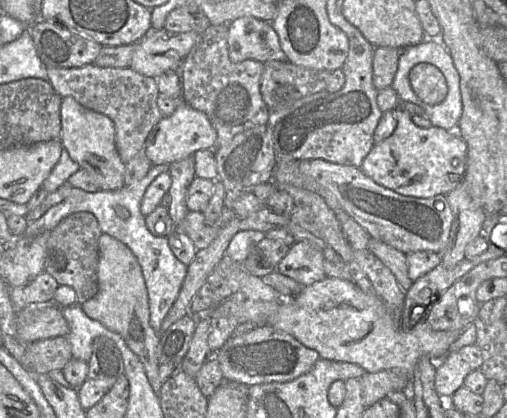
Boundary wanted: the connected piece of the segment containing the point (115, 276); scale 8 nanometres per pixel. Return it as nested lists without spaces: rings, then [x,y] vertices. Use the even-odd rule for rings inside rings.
[[[104,233],[99,238],[98,283],[97,294],[84,304],[80,304],[82,310],[87,316],[124,338],[129,348],[143,363],[154,392],[159,394],[162,384],[157,357],[160,334],[150,325],[148,292],[142,268],[127,245]]]

